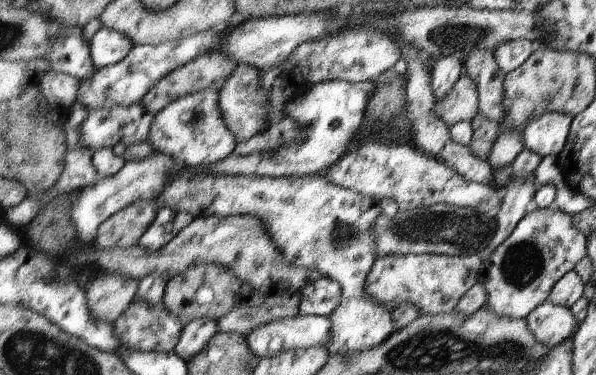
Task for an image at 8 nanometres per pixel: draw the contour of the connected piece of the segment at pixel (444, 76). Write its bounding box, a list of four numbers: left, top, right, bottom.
[431,57,464,101]

